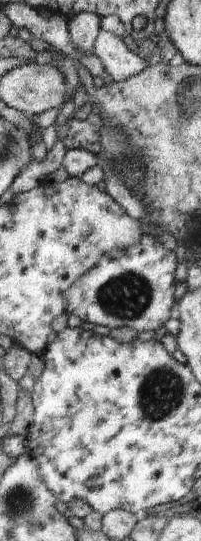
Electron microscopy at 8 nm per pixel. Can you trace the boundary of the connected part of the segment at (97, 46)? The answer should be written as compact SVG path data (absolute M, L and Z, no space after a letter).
M104 30L95 39L93 53L99 57L114 82L138 75L148 66L143 59L128 49L122 38Z

